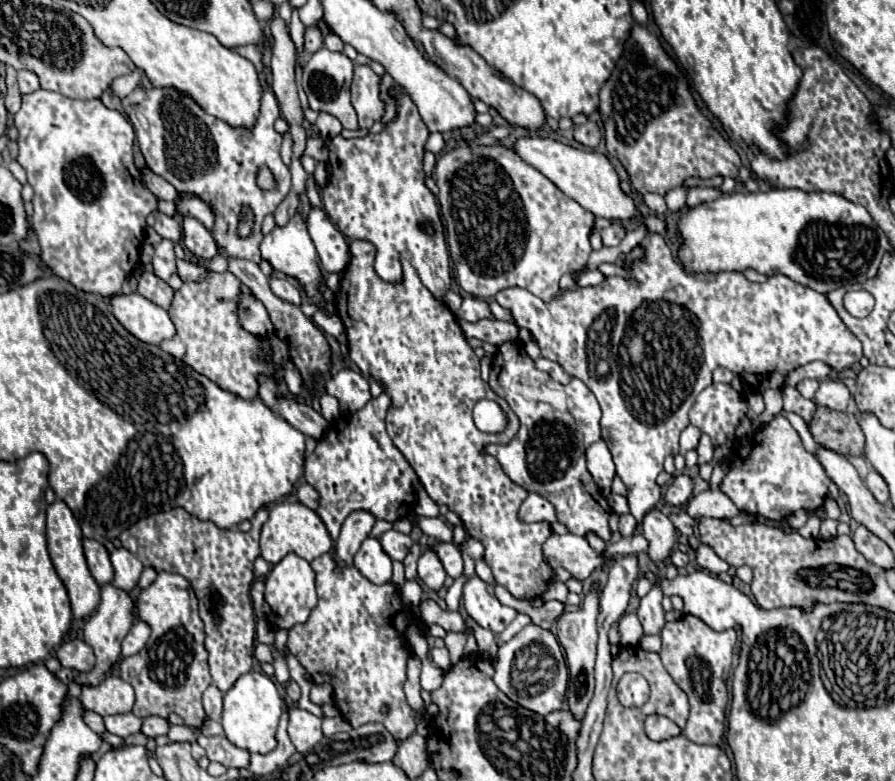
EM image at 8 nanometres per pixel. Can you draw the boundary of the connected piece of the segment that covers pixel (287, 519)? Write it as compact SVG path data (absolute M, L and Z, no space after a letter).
M283 500L271 506L269 520L263 524L263 530L261 530L261 556L267 562L277 564L289 552L295 552L301 558L311 562L319 558L323 552L329 552L331 546L333 546L333 540L327 528L323 528L323 520L319 520L315 510L307 508L305 504L299 504L299 500Z

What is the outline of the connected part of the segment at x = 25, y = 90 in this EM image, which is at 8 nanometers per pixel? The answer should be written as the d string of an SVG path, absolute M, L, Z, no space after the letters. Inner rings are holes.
M19 70L19 90L21 94L31 94L39 88L37 74L31 70Z

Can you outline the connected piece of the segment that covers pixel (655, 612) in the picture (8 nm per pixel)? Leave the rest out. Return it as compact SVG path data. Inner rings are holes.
M647 574L647 578L655 582L655 588L645 598L641 598L637 616L639 616L639 622L641 622L645 634L661 634L661 630L665 626L665 610L661 608L663 592L659 588L659 578L655 574Z

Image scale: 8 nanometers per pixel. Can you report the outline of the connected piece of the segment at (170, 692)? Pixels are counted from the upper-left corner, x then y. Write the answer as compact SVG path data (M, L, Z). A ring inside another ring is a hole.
M159 572L157 580L139 594L137 616L151 626L151 638L141 652L123 658L119 664L119 676L135 688L137 700L131 710L135 716L147 718L157 714L167 718L175 712L187 726L203 726L205 710L201 694L211 684L211 674L207 666L207 650L203 646L203 620L199 618L197 604L191 582L181 574L171 572Z

